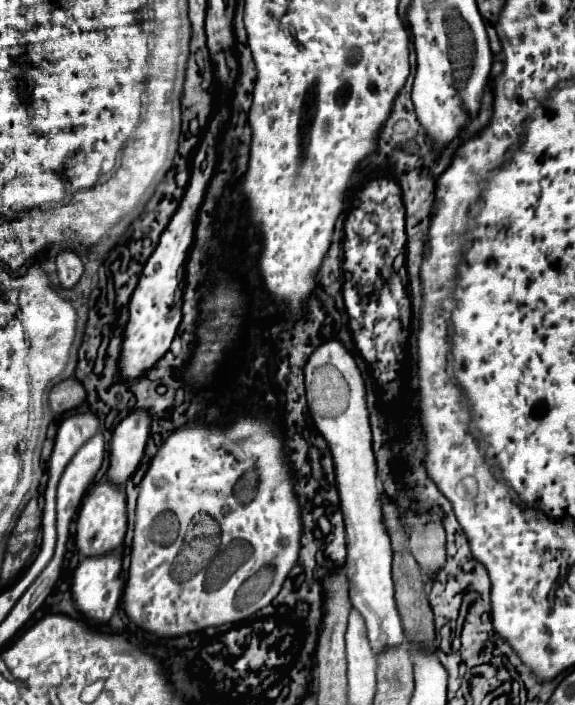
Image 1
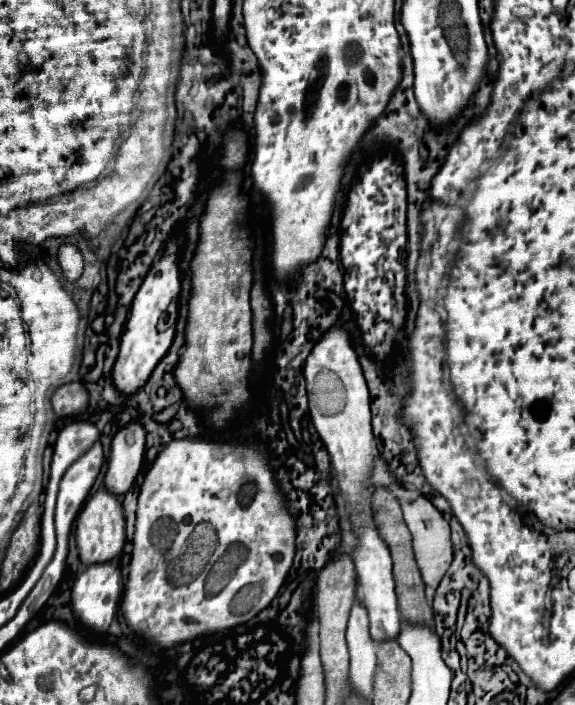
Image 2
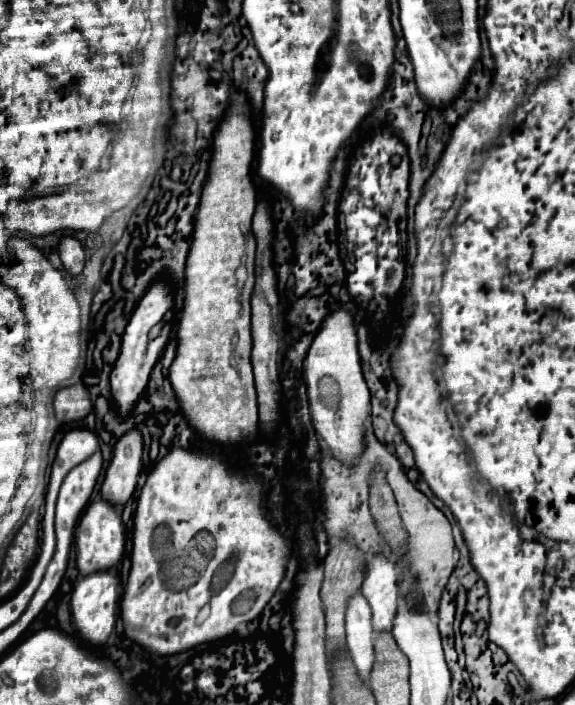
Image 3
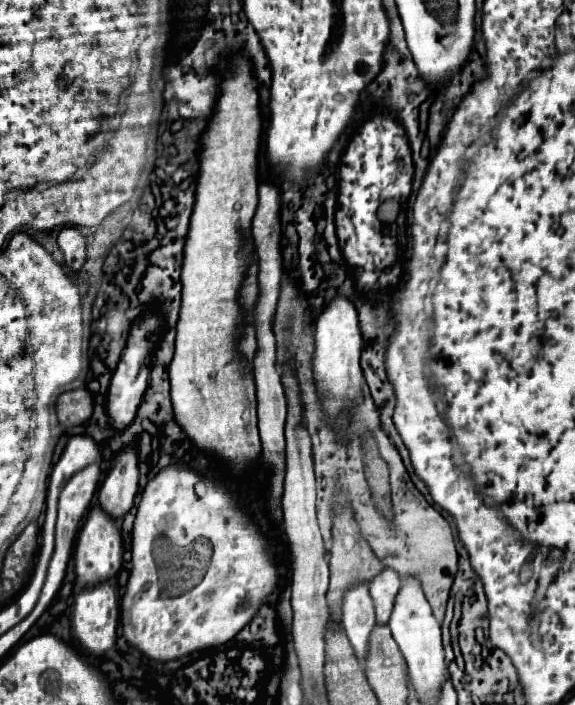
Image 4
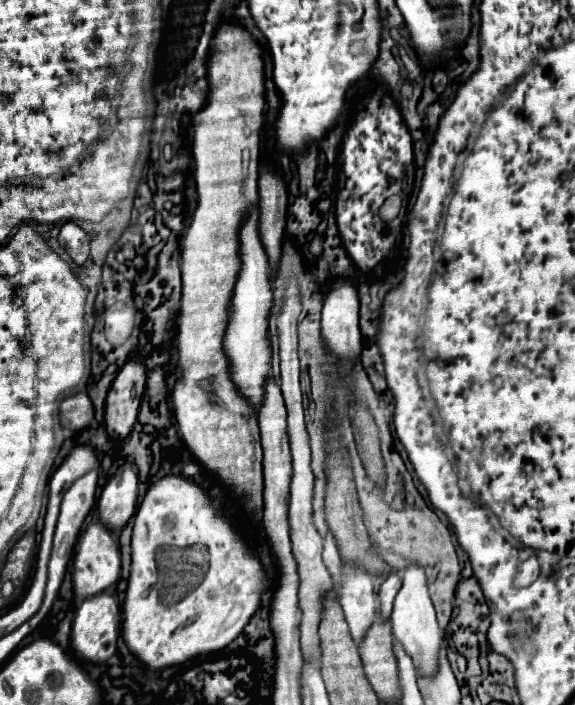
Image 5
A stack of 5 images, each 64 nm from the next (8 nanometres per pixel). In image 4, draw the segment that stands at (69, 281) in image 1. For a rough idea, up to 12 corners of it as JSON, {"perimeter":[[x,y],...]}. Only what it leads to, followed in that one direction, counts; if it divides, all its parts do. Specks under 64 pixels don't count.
{"perimeter":[[64,228],[58,246],[66,266],[80,270],[86,262],[86,242],[74,228]]}

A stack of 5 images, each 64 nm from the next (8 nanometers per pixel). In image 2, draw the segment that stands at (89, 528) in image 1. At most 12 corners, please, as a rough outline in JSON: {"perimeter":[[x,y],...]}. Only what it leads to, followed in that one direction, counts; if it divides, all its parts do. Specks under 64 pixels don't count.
{"perimeter":[[98,488],[76,520],[84,566],[122,552],[122,500]]}

